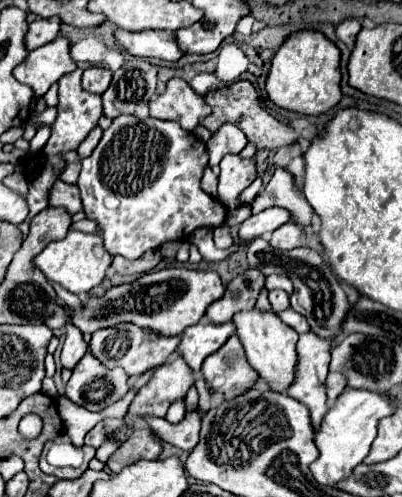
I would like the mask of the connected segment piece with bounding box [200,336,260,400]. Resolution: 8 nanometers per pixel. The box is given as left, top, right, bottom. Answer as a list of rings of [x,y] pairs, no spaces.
[[[230,336],[220,352],[208,356],[200,372],[210,392],[220,392],[224,400],[234,400],[234,396],[242,396],[260,378],[256,376],[256,370],[248,364],[238,336]]]

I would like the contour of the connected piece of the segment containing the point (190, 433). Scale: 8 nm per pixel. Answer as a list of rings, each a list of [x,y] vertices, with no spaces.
[[[196,410],[186,414],[180,424],[170,424],[164,418],[156,418],[156,416],[144,416],[144,420],[148,422],[152,434],[160,436],[160,440],[164,440],[164,442],[168,442],[180,450],[190,452],[198,444],[200,416]]]

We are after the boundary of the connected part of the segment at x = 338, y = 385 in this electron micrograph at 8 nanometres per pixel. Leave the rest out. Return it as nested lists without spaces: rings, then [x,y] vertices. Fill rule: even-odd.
[[[330,372],[328,380],[326,380],[326,390],[328,390],[328,398],[338,398],[342,394],[342,390],[346,388],[346,380],[342,372]]]

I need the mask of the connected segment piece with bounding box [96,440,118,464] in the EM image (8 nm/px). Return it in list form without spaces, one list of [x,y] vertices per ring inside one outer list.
[[[108,440],[108,442],[104,442],[104,444],[102,444],[102,446],[96,450],[96,458],[98,458],[100,462],[104,462],[104,464],[106,464],[106,460],[108,460],[108,458],[114,454],[114,450],[116,450],[116,448],[118,448],[118,444]]]

